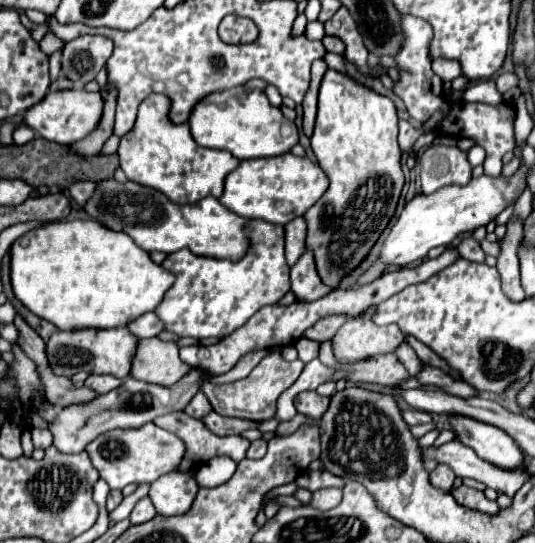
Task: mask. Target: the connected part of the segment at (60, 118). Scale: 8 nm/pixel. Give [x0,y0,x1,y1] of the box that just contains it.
[22,90,102,144]

